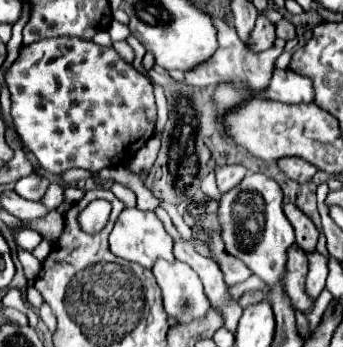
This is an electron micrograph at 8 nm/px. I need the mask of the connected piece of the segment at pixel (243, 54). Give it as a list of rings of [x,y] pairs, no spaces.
[[[212,16],[212,24],[218,30],[218,50],[216,54],[212,54],[206,62],[202,62],[200,66],[192,68],[186,72],[184,82],[192,84],[192,86],[216,86],[216,82],[248,82],[250,90],[264,90],[264,86],[268,86],[276,58],[282,54],[282,48],[270,48],[264,54],[252,54],[246,44],[238,38],[236,30],[232,26],[228,26],[222,18]]]

